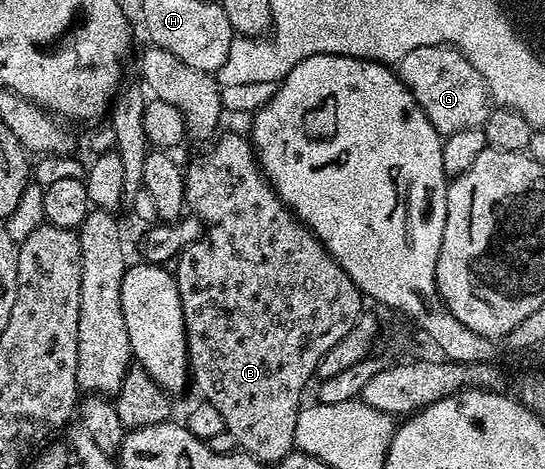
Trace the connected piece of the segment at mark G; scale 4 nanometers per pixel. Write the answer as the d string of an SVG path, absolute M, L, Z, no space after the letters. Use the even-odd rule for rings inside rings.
M455 45L427 46L416 48L398 63L400 79L408 85L410 92L426 112L426 116L442 136L454 132L466 132L466 128L481 128L490 113L490 95L478 68L465 56L463 50L457 50Z

